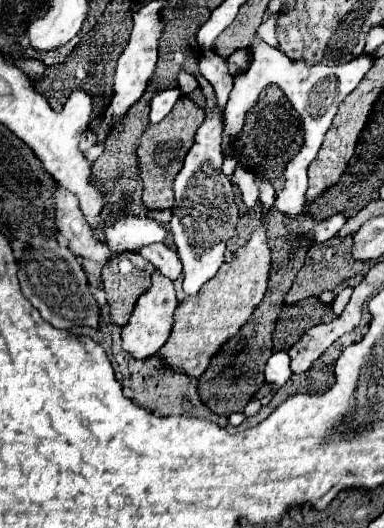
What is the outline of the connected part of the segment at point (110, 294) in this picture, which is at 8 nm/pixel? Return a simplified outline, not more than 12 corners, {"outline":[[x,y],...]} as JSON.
{"outline":[[141,255],[129,269],[113,257],[103,269],[111,323],[127,325],[151,287],[153,265]]}

